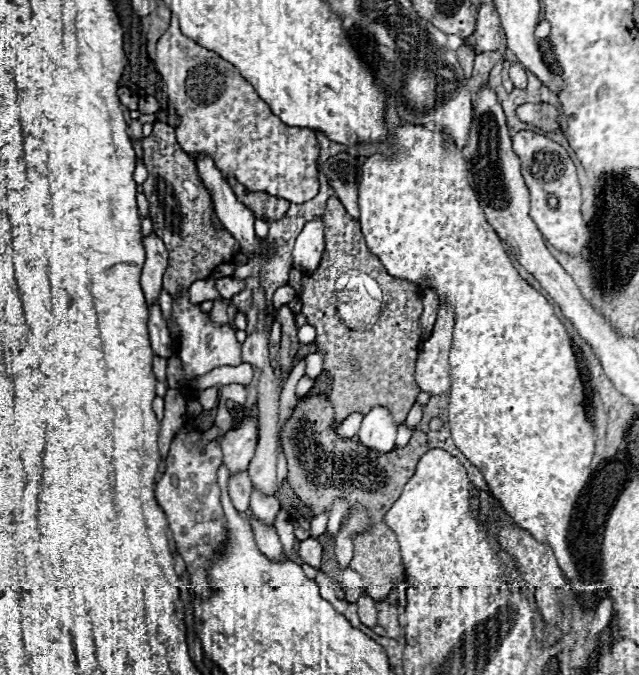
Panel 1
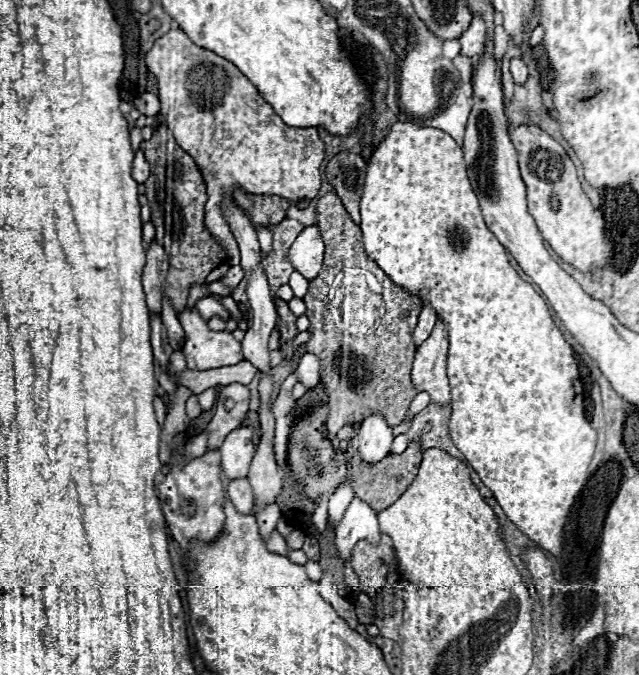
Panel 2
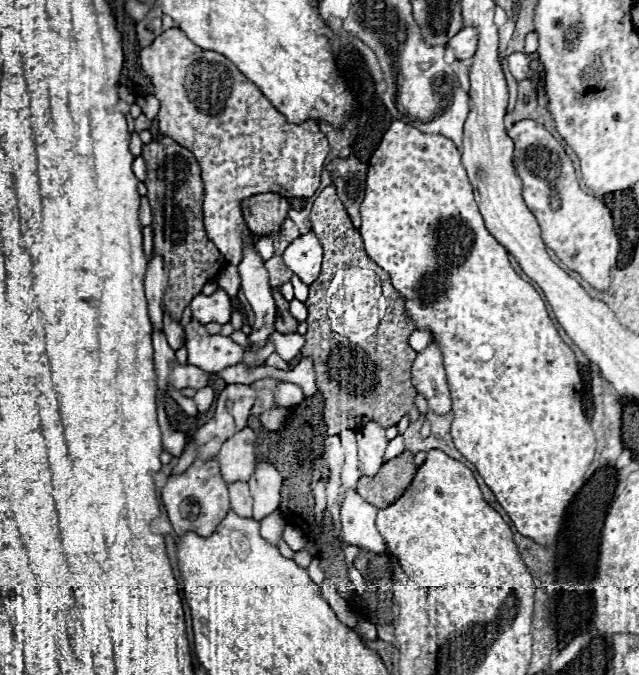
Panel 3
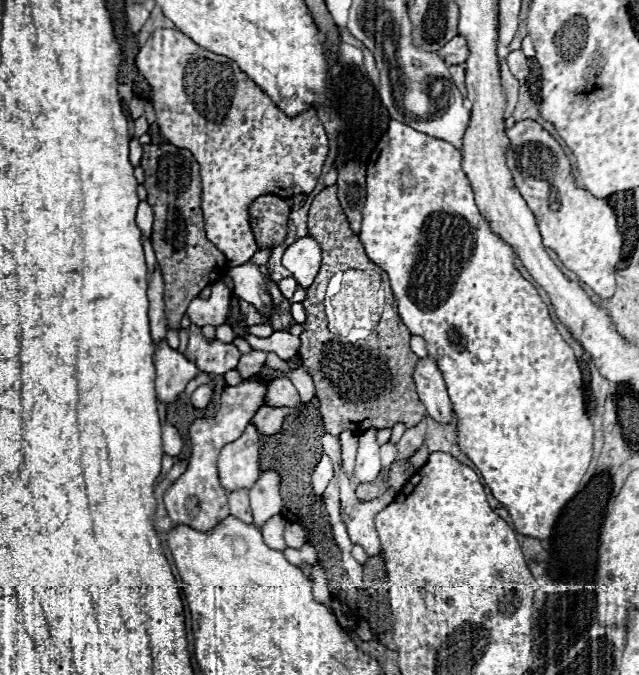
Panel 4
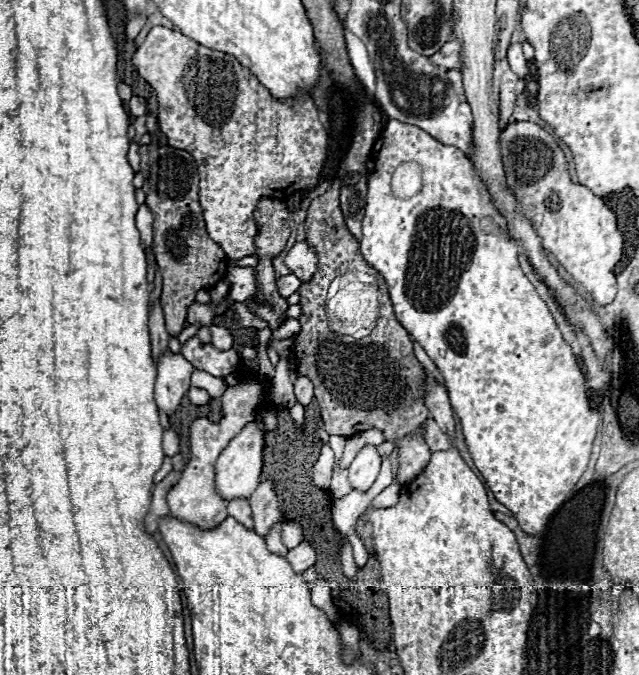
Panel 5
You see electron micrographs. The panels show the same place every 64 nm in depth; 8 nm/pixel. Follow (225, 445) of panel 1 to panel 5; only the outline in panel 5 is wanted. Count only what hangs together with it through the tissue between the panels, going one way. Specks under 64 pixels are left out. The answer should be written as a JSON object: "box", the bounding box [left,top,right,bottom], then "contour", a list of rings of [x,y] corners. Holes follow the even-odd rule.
{"box":[216,422,264,502],"contour":[[[248,422],[222,450],[216,462],[216,492],[226,502],[236,498],[250,498],[252,490],[260,484],[262,472],[262,448],[264,448],[264,434],[256,428],[254,422]]]}

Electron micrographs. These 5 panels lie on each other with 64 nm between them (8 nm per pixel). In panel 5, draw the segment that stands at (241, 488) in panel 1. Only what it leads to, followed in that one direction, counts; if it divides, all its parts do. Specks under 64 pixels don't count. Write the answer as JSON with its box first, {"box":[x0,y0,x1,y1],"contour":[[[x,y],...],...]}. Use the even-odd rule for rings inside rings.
{"box":[228,500,254,530],"contour":[[[232,500],[232,502],[228,502],[228,516],[236,518],[240,524],[248,526],[250,530],[254,528],[254,524],[252,524],[252,510],[250,510],[250,504],[246,500]]]}

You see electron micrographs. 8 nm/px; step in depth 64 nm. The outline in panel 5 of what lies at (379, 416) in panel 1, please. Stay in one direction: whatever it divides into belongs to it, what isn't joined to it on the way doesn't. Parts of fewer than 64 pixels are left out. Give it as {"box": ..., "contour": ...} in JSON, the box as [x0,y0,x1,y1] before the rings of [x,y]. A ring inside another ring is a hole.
{"box":[348,446,382,492],"contour":[[[374,446],[362,448],[358,452],[358,456],[354,458],[354,462],[350,464],[350,468],[348,468],[350,486],[358,492],[366,492],[374,484],[378,472],[380,472],[380,462],[382,460],[380,460]]]}

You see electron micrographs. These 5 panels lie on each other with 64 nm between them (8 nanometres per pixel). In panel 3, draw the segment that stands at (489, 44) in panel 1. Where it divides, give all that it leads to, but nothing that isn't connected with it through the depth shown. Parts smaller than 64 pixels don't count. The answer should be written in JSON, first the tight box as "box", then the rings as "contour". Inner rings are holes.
{"box":[448,28,476,60],"contour":[[[464,28],[460,30],[454,38],[448,40],[448,48],[454,50],[456,60],[468,60],[476,52],[476,30],[474,28]]]}

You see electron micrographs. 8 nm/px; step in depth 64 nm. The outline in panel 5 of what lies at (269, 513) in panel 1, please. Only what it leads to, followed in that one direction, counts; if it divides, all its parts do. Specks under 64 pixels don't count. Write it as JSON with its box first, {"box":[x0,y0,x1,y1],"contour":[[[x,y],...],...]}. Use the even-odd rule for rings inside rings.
{"box":[266,522,288,556],"contour":[[[282,522],[276,524],[276,526],[270,530],[270,534],[266,536],[266,544],[268,544],[268,550],[272,550],[274,554],[286,556],[288,550],[284,548],[284,544],[282,544],[282,540],[280,540],[280,528],[282,528]]]}

